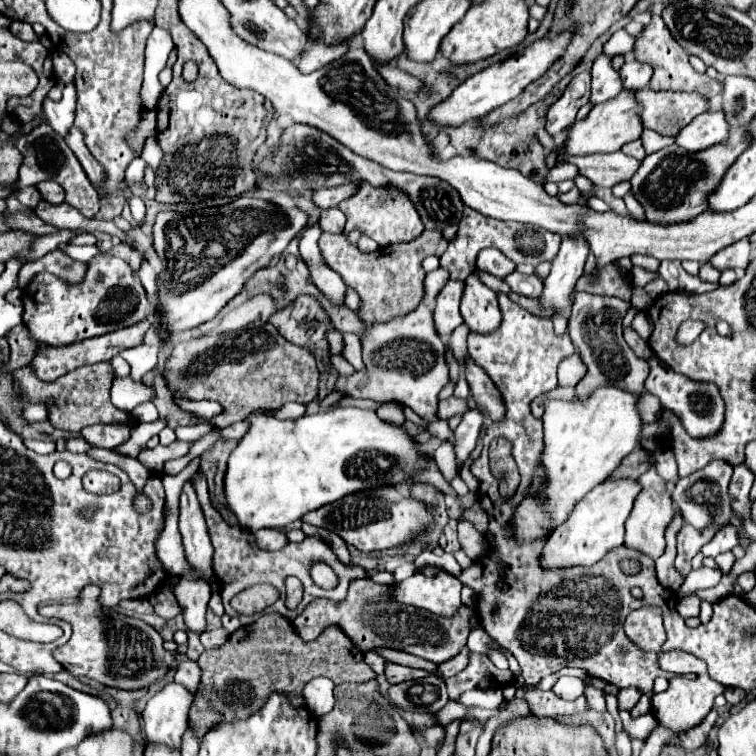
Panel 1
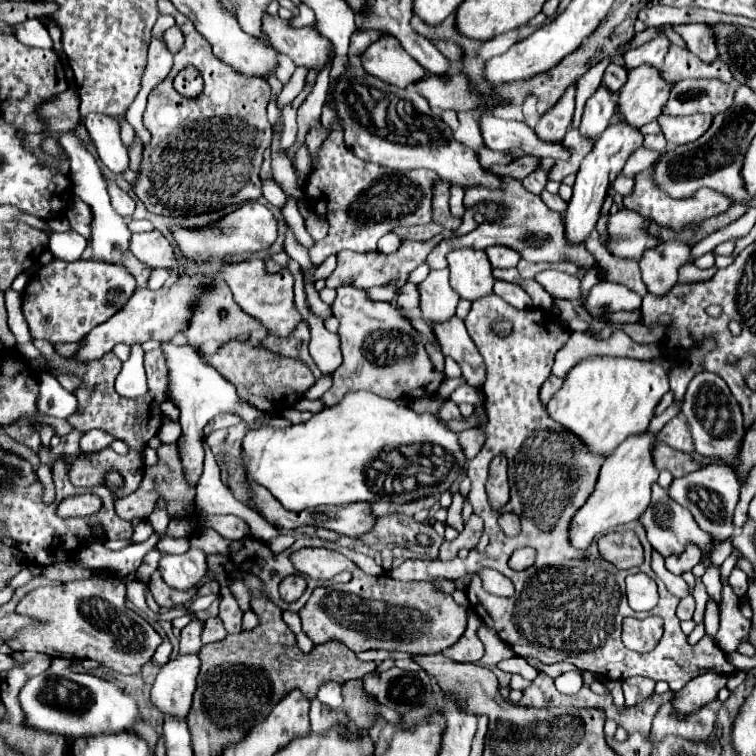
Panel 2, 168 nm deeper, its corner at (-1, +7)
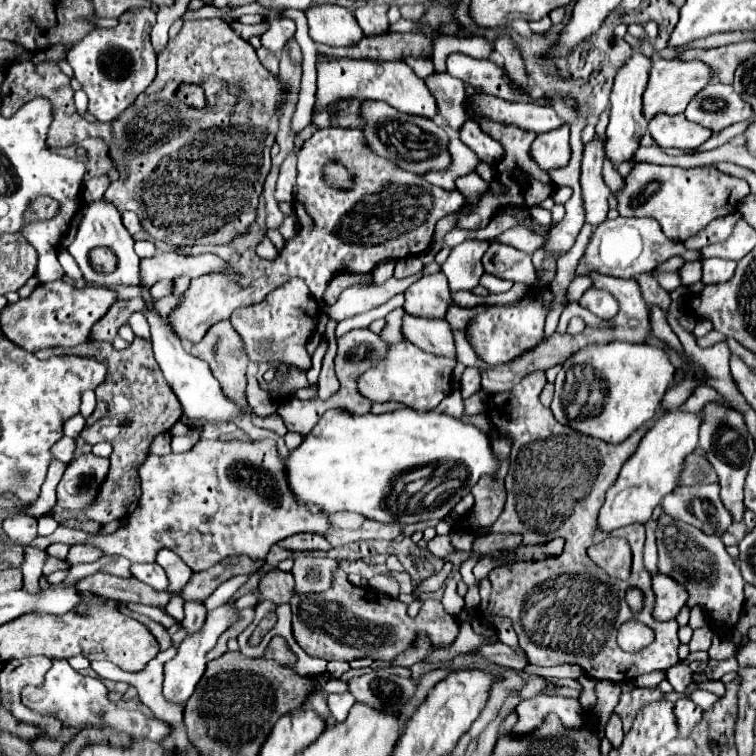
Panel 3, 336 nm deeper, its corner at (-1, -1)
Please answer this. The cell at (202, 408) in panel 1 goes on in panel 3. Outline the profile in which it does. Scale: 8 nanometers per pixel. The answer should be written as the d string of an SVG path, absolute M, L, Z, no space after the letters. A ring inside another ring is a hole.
M333 408L323 414L319 424L303 438L303 442L291 450L285 460L285 476L293 496L307 504L309 508L317 508L325 514L335 512L357 512L365 518L377 522L399 522L413 524L421 520L443 520L455 504L471 492L477 484L479 476L495 474L497 460L493 456L491 444L487 436L457 418L437 412L415 412L415 410L395 410L385 414L353 414L343 408ZM425 468L427 476L417 480L405 480L401 492L397 492L397 480L411 470Z

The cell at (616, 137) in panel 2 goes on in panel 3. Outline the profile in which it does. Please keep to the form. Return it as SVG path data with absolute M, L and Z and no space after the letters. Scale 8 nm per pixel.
M635 50L633 58L627 60L627 64L617 72L615 76L615 86L611 92L611 116L609 116L609 126L607 126L607 142L605 142L605 156L611 162L625 162L633 158L633 154L639 148L639 140L647 130L647 120L641 112L641 94L643 88L647 86L647 76L649 76L651 60L641 54L641 50Z

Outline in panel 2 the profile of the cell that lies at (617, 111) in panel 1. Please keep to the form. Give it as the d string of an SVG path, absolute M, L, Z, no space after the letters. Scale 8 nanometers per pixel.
M641 64L639 68L629 70L627 84L619 94L617 110L631 126L641 128L663 112L663 104L667 102L671 88L673 84L661 76L659 68Z

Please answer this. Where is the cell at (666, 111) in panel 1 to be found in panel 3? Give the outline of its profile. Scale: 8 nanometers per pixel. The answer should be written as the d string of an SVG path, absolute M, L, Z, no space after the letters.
M709 84L685 108L685 118L721 132L723 128L753 118L751 106L727 84Z

